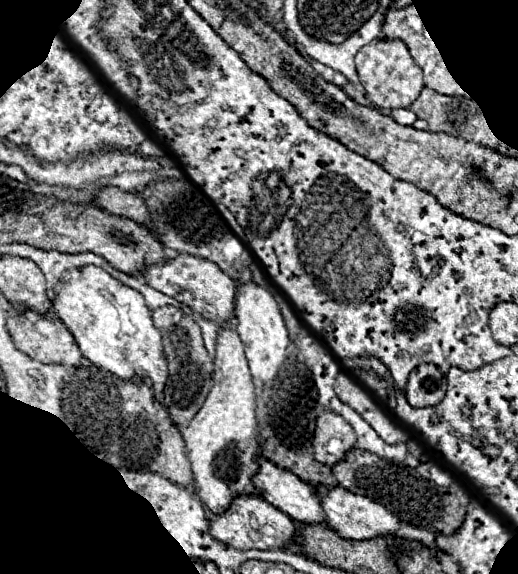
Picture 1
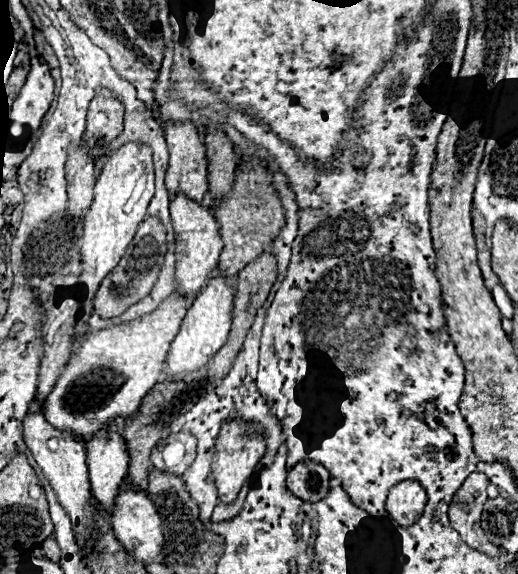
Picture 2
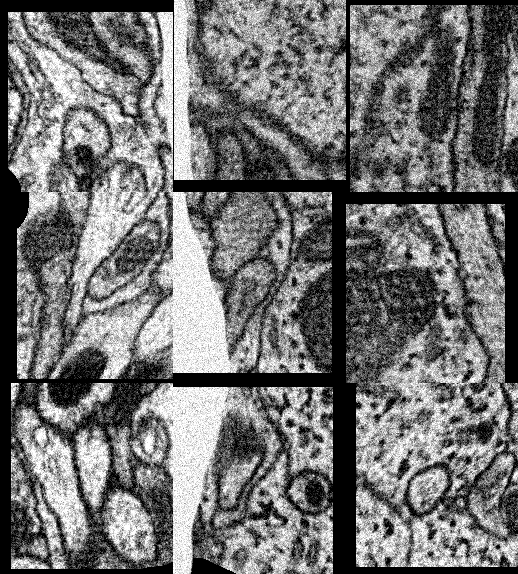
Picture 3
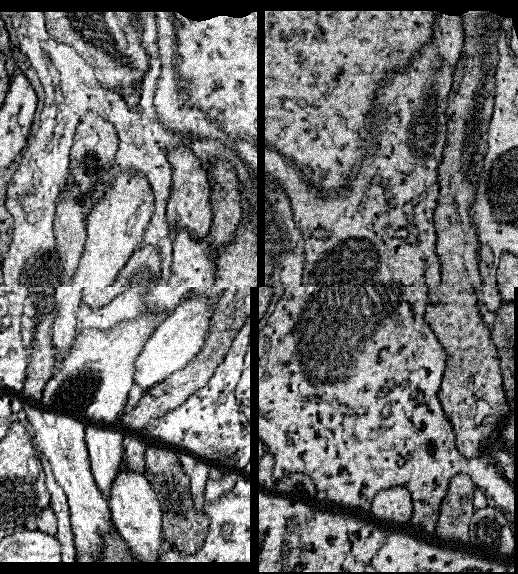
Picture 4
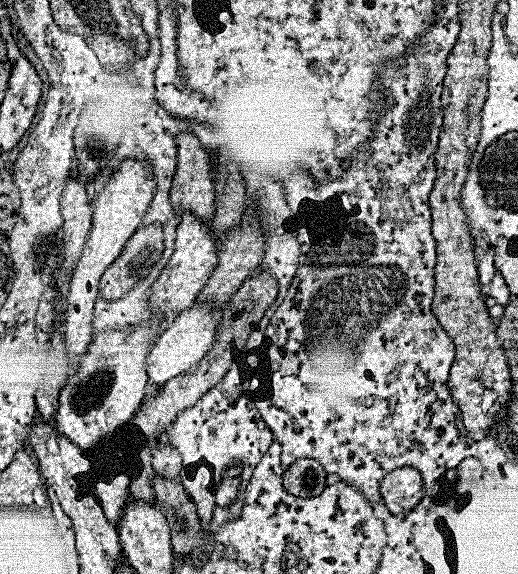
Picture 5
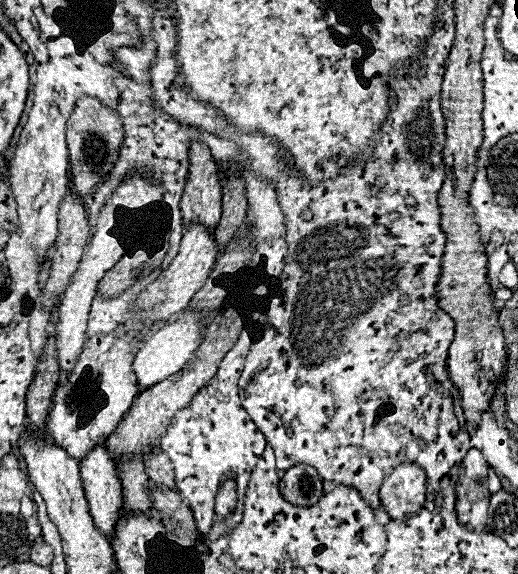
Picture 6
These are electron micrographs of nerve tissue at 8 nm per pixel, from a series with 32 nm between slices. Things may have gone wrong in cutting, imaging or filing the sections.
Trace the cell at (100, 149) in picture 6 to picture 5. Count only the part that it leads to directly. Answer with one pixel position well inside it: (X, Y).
(96, 138)

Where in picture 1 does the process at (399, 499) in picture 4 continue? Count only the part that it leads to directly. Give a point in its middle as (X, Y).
(510, 323)

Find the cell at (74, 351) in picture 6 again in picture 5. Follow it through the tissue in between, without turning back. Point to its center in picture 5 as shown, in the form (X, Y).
(120, 208)

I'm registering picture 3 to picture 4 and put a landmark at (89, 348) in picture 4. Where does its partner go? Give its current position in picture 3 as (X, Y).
(92, 333)

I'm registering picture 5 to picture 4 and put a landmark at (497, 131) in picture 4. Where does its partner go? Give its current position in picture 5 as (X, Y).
(492, 116)

